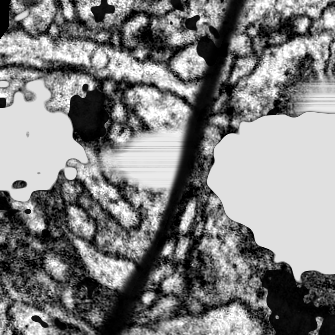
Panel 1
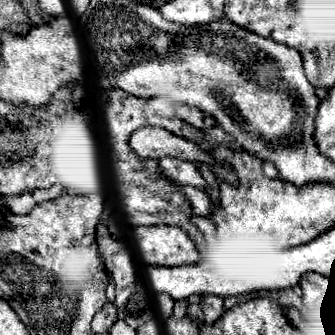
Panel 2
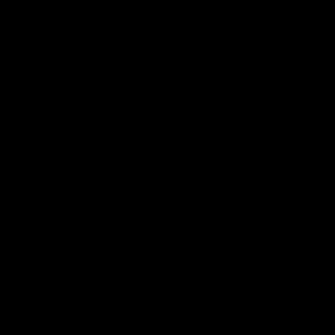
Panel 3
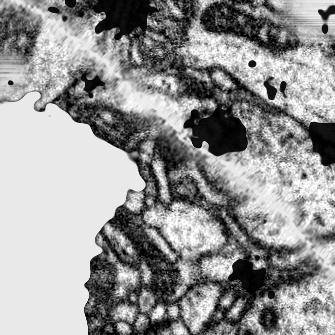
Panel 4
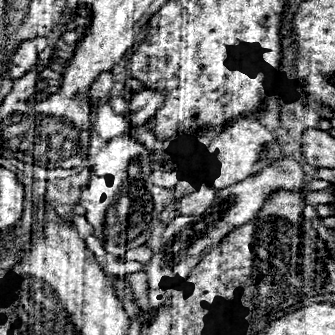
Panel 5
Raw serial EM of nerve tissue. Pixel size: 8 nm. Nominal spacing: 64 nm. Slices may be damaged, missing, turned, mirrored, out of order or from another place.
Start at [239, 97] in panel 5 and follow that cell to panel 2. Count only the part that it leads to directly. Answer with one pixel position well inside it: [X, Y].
[254, 214]

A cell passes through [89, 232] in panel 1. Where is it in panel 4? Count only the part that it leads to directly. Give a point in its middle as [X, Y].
[223, 81]

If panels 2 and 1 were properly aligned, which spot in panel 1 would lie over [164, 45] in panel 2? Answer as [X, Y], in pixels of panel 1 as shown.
[89, 302]

